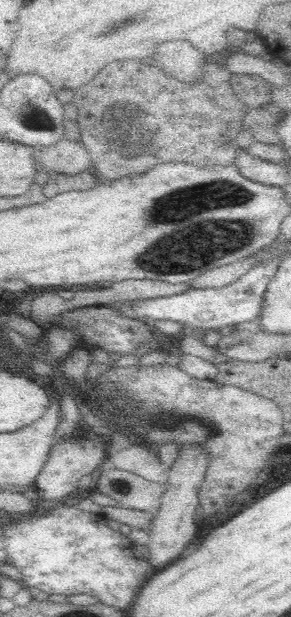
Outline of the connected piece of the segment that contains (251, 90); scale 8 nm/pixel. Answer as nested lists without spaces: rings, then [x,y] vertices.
[[[233,74],[229,83],[245,106],[261,108],[271,102],[271,85],[260,76]]]

